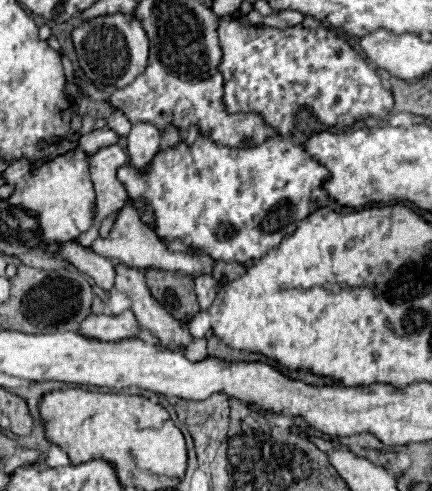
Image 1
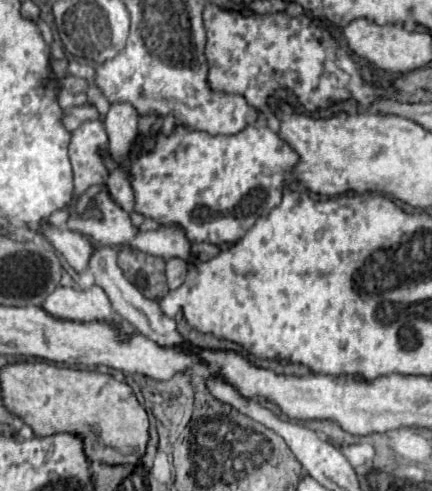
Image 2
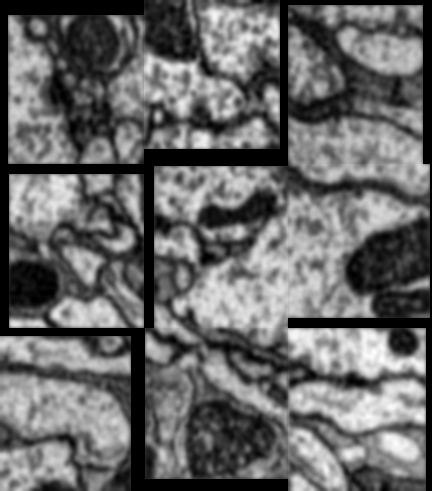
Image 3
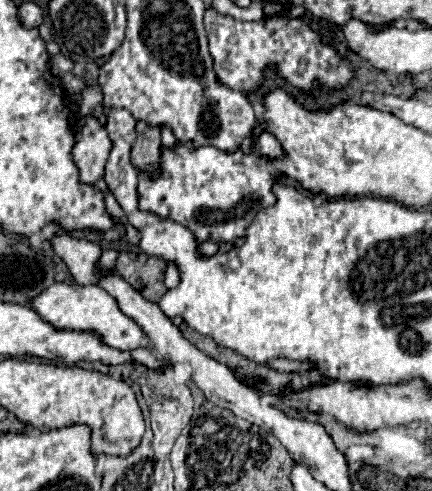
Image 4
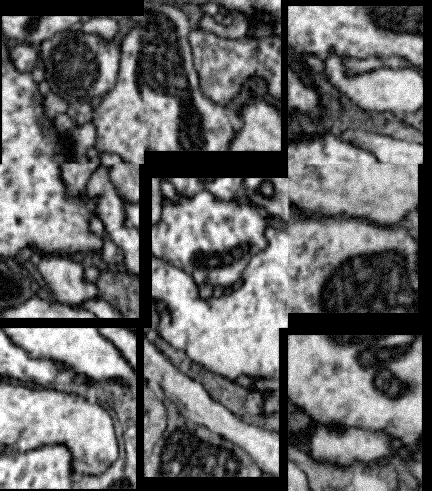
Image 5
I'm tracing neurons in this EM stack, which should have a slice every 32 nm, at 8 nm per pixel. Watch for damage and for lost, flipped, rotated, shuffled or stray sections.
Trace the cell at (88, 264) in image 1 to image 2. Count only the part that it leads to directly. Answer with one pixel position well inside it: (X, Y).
(78, 251)

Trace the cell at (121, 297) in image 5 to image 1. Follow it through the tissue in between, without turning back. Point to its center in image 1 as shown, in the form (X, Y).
(177, 294)

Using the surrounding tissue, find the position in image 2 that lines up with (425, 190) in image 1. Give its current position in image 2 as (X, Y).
(401, 181)

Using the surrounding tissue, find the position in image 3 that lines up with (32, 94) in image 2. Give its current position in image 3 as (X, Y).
(40, 109)

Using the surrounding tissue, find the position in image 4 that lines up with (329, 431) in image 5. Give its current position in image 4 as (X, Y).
(355, 392)

